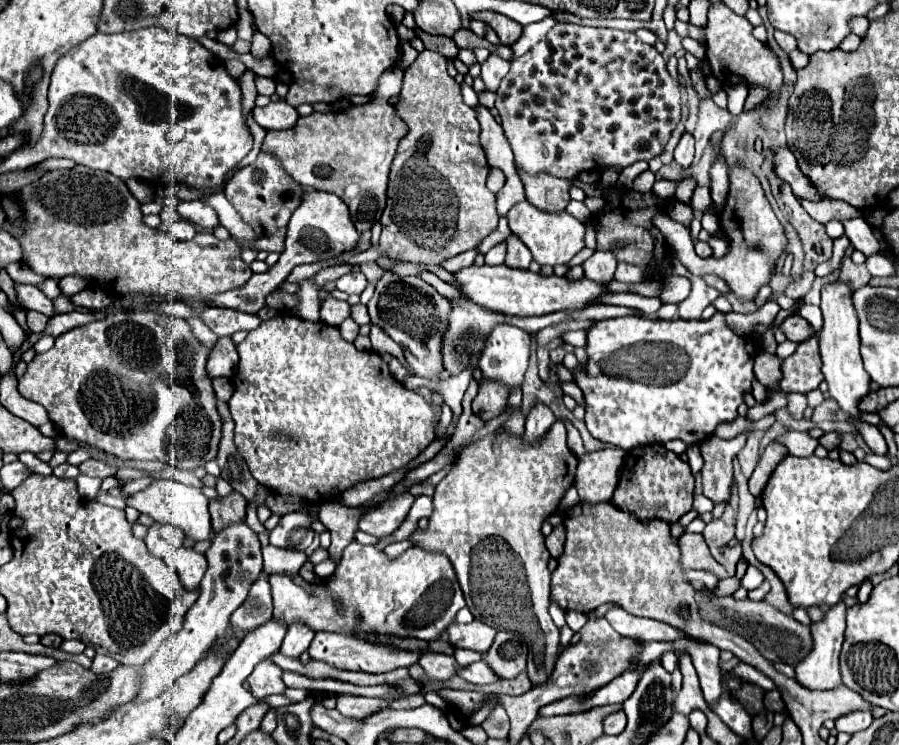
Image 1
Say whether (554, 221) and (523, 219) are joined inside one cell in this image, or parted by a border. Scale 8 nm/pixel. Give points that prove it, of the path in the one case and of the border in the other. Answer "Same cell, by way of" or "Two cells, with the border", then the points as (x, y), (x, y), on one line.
Same cell, by way of (539, 222)

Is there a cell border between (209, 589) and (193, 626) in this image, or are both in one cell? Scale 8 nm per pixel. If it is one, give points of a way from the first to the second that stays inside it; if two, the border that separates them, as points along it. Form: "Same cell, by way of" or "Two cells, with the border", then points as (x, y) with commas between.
Same cell, by way of (193, 621)

